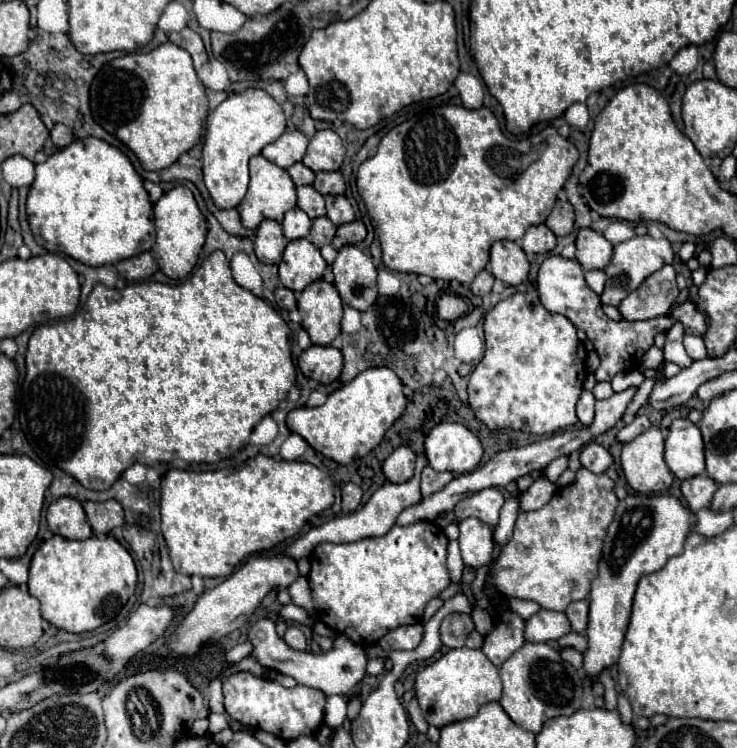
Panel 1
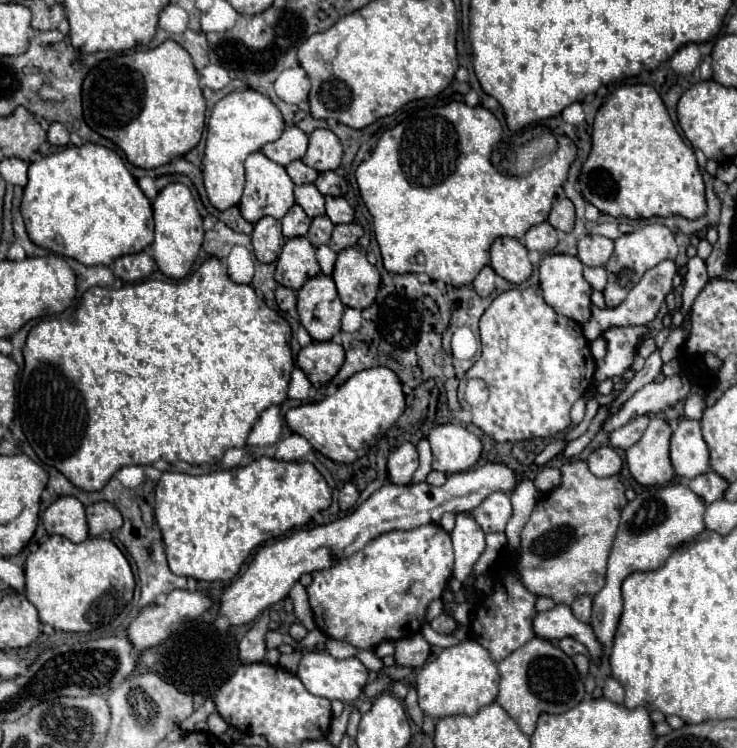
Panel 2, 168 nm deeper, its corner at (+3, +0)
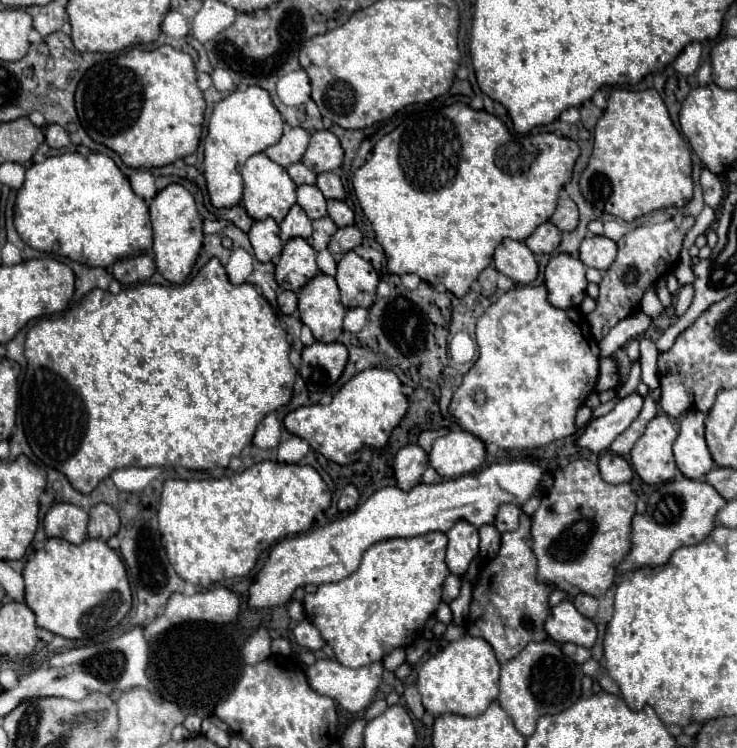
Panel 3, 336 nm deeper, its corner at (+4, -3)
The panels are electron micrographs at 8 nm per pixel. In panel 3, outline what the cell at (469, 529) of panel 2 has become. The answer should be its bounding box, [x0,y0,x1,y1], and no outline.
[445,521,479,575]

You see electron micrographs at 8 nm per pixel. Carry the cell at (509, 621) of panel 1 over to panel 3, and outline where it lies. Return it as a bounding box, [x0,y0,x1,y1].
[467,513,553,663]

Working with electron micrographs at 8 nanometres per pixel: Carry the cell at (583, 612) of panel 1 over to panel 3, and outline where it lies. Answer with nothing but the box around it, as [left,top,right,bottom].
[573,593,597,619]

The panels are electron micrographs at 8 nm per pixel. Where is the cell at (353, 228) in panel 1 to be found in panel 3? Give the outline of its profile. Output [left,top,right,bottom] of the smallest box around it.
[329,227,363,261]

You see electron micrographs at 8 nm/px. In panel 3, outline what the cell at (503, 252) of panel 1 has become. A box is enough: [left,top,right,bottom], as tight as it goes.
[495,239,537,285]

